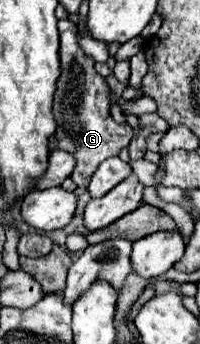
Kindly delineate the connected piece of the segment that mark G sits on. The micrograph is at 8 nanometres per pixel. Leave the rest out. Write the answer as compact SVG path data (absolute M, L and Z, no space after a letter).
M69 19L59 21L59 59L61 59L61 75L57 79L57 91L53 99L53 115L57 121L57 131L49 137L49 147L63 149L71 153L77 161L71 179L77 187L87 187L91 175L97 167L109 159L119 155L123 147L129 145L133 131L129 125L119 125L111 119L111 87L107 81L93 69L93 59L87 57L77 45L77 25Z

